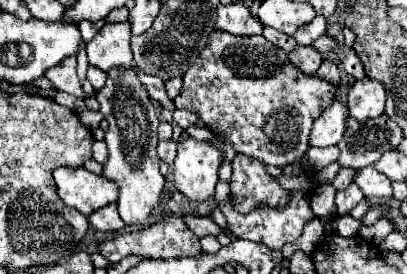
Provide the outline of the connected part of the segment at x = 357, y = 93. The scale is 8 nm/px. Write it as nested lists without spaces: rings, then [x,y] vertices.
[[[364,77],[350,87],[346,107],[350,117],[358,121],[366,121],[380,117],[384,113],[384,103],[386,103],[384,85],[370,77]]]

